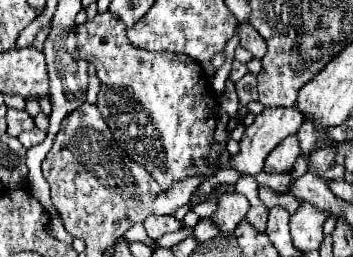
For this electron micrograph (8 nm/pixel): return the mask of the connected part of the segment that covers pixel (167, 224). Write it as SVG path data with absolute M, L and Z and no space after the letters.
M149 216L143 222L143 226L147 230L147 236L151 240L157 240L157 238L161 238L167 232L179 230L181 228L181 220L177 220L175 216Z

